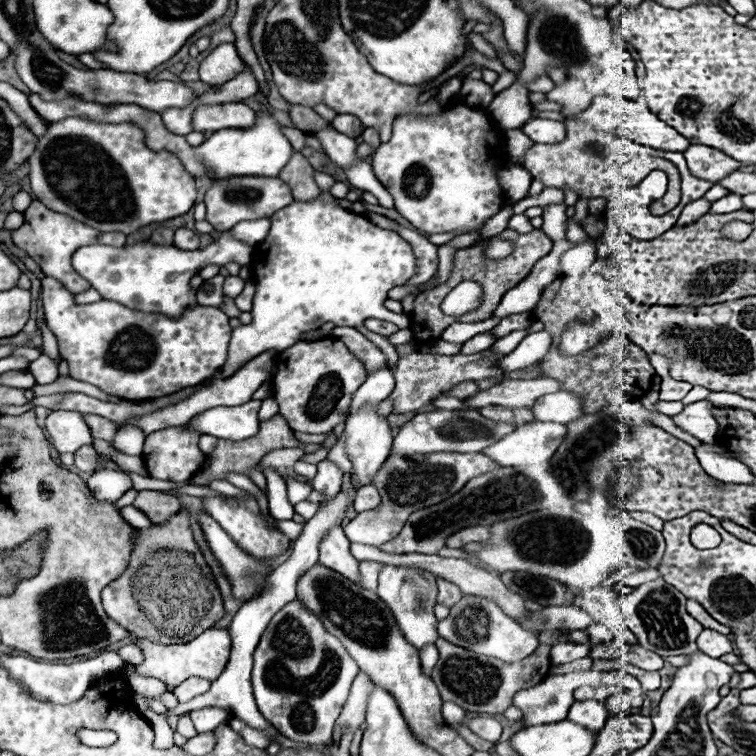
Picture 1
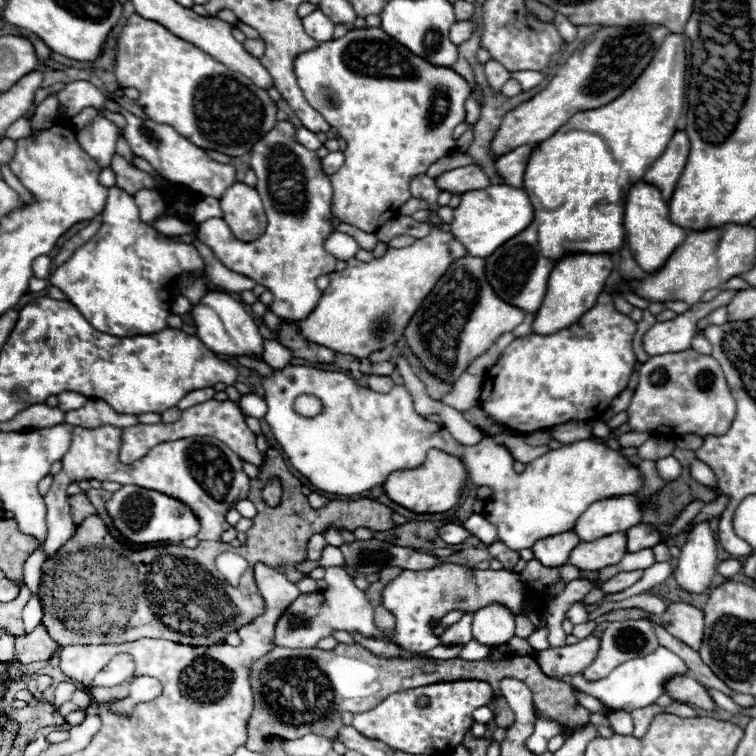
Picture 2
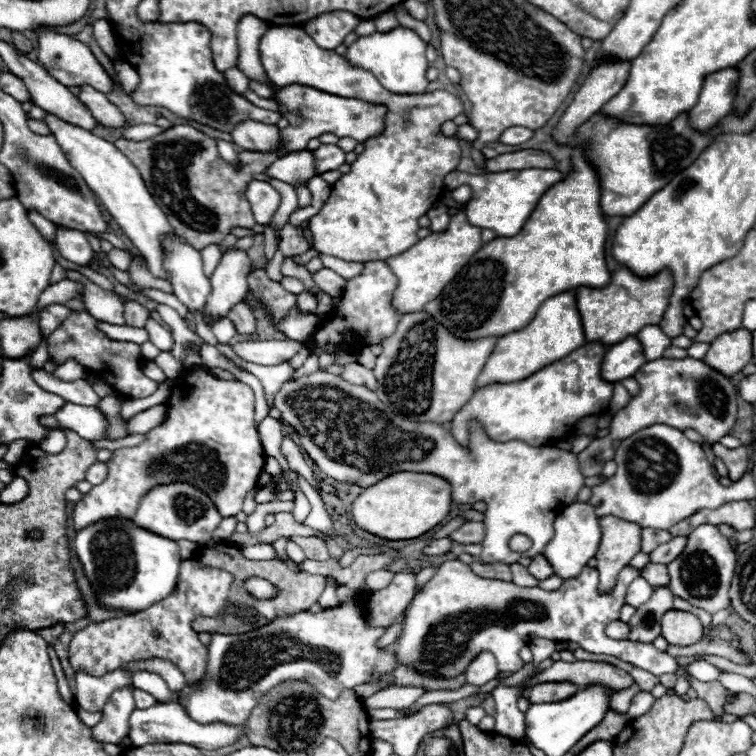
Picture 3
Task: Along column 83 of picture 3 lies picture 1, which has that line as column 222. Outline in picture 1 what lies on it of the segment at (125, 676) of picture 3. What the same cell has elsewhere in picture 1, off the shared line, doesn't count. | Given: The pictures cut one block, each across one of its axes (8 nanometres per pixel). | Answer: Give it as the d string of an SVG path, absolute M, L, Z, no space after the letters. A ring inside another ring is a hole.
M352 484L350 492L344 494L340 492L332 502L328 502L326 506L322 506L316 516L312 520L308 520L304 524L304 532L302 536L294 542L294 548L292 548L292 554L290 558L280 564L276 570L270 572L264 588L248 602L242 604L242 608L236 612L232 624L230 624L230 636L232 636L232 656L224 668L224 672L212 682L210 690L202 696L196 696L192 698L190 702L186 704L178 704L176 708L164 712L164 718L170 718L170 716L184 716L184 714L190 714L192 710L200 710L200 708L208 708L208 706L216 706L216 708L224 708L228 710L230 714L234 714L236 718L248 722L250 726L254 728L260 728L264 730L266 734L270 734L270 742L276 742L276 730L266 722L266 718L260 714L260 710L256 708L256 702L254 702L254 696L252 696L252 684L250 684L250 672L252 672L252 654L258 646L258 640L260 640L260 634L266 630L268 622L272 620L272 616L284 608L284 604L292 602L296 598L296 582L298 578L308 570L312 568L314 564L318 564L318 542L320 538L324 536L324 530L328 530L328 526L334 526L336 522L340 522L344 518L344 512L346 512L346 506L348 502L352 502L354 494L356 494L358 486Z

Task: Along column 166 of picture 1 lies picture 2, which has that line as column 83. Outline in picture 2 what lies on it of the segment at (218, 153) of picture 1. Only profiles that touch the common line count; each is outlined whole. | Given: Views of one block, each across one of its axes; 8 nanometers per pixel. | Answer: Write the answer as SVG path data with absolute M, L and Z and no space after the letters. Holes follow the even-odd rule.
M100 116L92 122L92 126L80 130L76 136L78 136L80 148L86 154L90 154L90 158L96 160L100 168L110 166L112 156L116 154L116 142L118 142L118 128L110 120Z

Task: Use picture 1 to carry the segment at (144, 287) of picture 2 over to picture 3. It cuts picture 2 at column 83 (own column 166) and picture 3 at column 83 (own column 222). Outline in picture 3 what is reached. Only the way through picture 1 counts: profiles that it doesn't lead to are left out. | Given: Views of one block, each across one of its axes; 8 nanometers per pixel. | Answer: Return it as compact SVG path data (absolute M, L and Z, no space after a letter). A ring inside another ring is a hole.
M58 228L56 230L56 246L62 258L74 262L74 264L86 264L90 260L92 248L84 232L70 230L70 228Z

